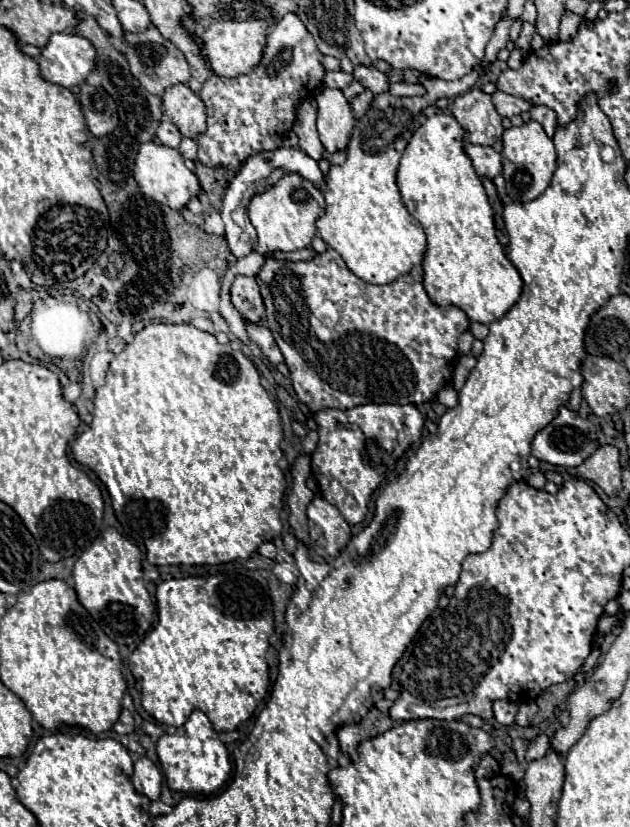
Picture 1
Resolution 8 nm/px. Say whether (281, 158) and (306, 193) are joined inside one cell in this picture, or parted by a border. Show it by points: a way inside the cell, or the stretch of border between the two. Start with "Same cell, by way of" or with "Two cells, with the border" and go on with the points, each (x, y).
Two cells, with the border (248, 206), (251, 199), (257, 193), (270, 189), (285, 173), (298, 173), (300, 176), (311, 181), (312, 184), (319, 186)

